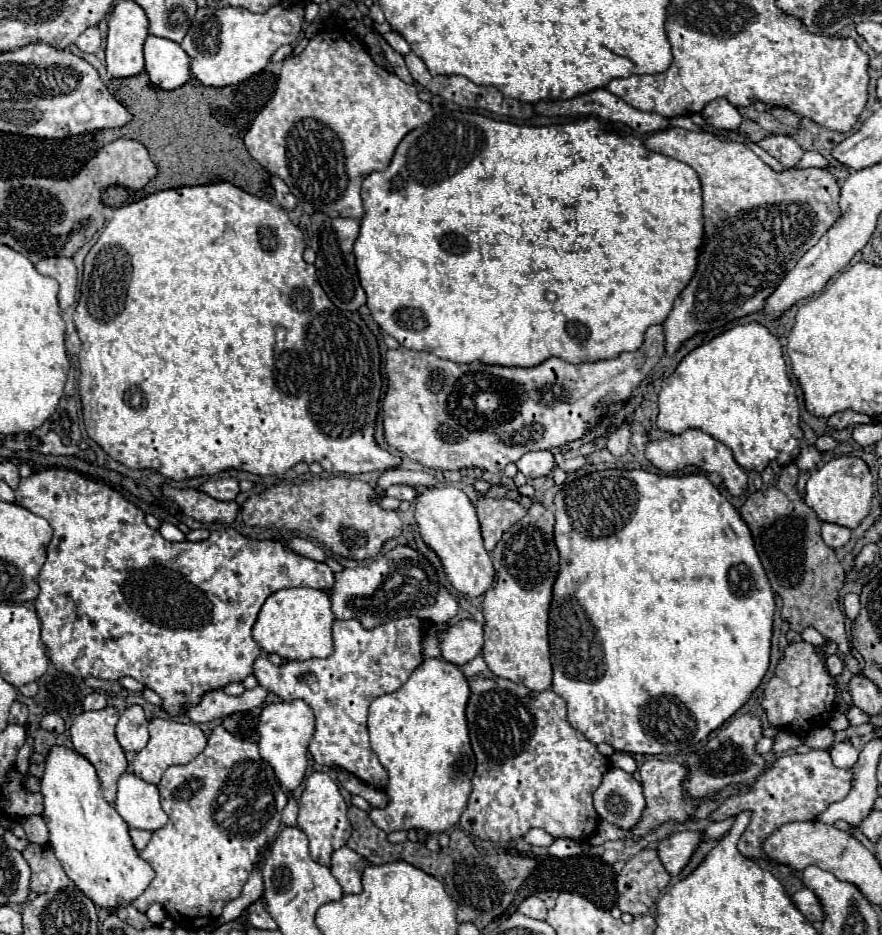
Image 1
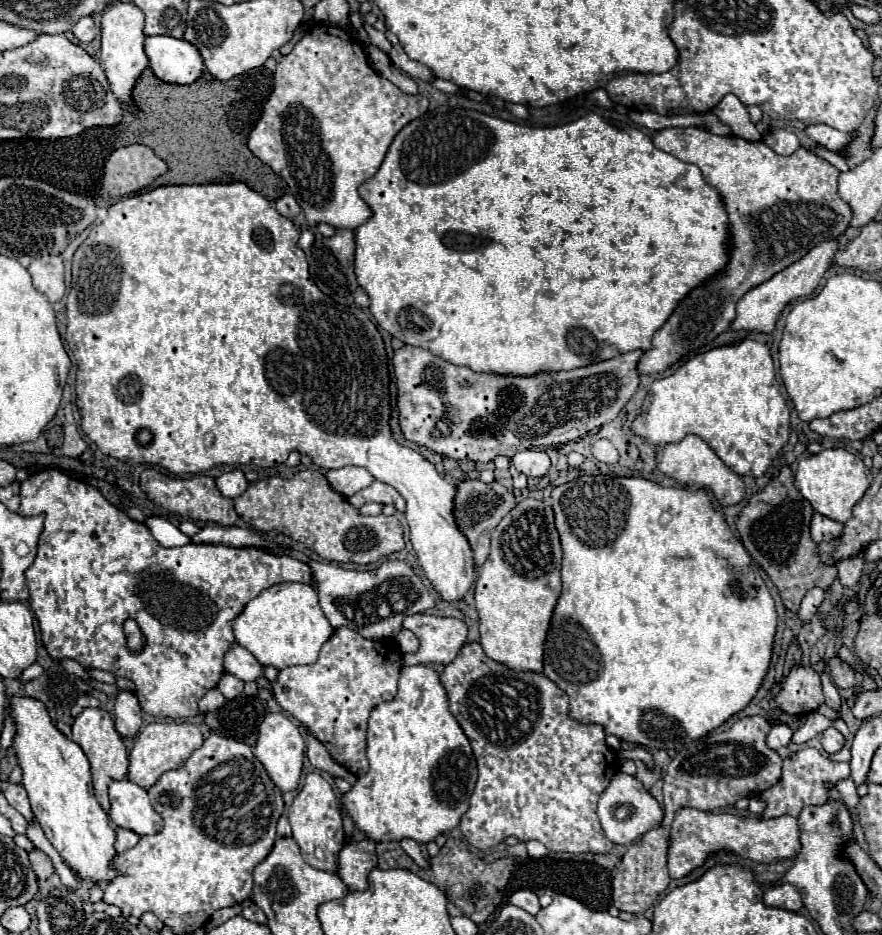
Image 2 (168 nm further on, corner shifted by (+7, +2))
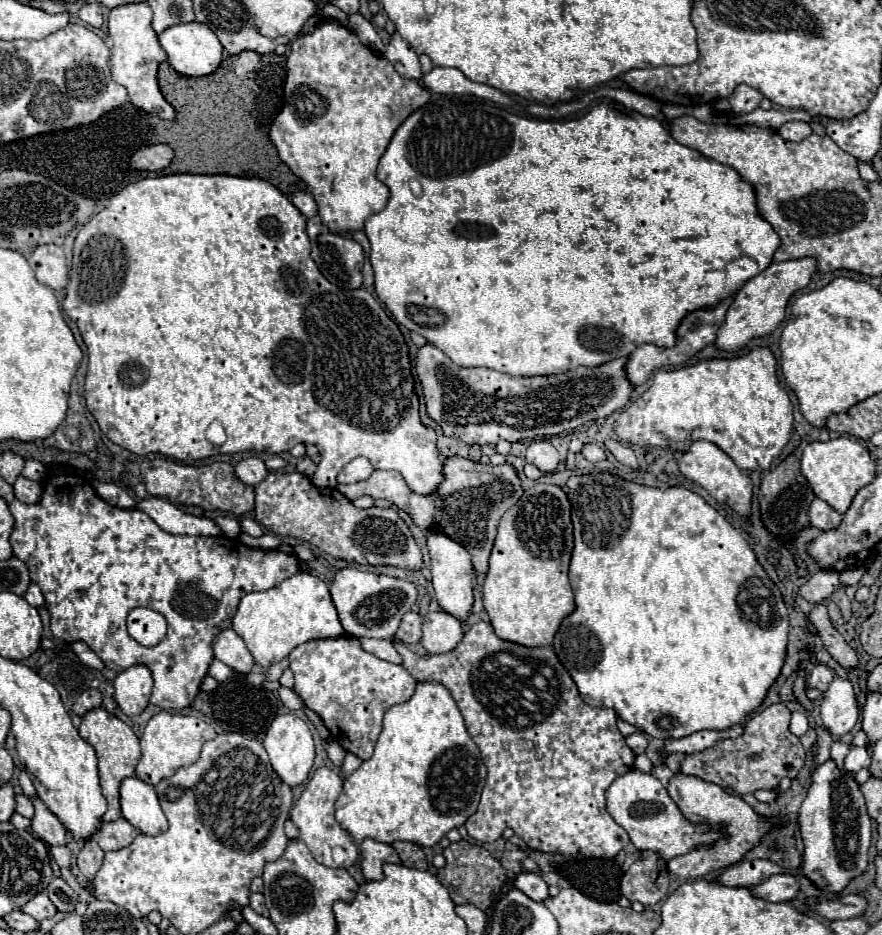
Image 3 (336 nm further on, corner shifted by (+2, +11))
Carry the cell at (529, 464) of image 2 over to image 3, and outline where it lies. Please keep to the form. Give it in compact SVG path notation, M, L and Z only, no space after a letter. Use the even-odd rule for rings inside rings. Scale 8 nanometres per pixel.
M533 441L525 453L527 463L535 465L541 473L551 473L559 465L559 453L549 441Z

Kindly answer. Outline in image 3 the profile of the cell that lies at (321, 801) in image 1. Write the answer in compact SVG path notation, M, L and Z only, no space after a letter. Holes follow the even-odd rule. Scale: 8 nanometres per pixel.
M317 769L291 809L291 821L299 829L299 839L309 847L313 857L327 867L349 869L359 857L359 847L353 843L347 831L343 831L335 821L335 801L343 791L343 779L333 769Z

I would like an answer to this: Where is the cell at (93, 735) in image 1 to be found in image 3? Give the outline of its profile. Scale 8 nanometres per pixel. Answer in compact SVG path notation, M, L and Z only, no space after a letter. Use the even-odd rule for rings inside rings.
M103 707L99 709L91 709L85 717L83 723L79 727L79 735L95 749L97 759L99 759L99 777L101 777L101 787L103 787L103 795L107 797L107 811L101 817L101 821L109 823L109 821L117 821L121 819L121 807L119 807L119 785L125 777L133 777L135 775L135 765L141 759L141 747L139 747L139 739L133 733L133 729L123 723L121 719L117 719L115 715L107 713Z

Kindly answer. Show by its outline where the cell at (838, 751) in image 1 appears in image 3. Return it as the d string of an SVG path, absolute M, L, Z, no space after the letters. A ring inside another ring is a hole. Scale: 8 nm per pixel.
M835 677L829 689L823 693L821 719L825 729L833 735L845 735L855 727L859 709L853 685L847 679Z

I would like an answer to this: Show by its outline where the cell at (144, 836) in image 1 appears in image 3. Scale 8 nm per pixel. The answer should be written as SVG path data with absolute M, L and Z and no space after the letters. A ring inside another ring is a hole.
M117 819L113 823L103 823L95 833L95 839L103 851L119 851L127 847L137 835L139 831L127 819Z

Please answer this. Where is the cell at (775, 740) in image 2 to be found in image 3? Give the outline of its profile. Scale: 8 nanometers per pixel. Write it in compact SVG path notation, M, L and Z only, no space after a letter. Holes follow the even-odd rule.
M795 711L795 713L793 713L793 717L791 717L791 725L789 725L789 729L791 729L797 737L805 735L805 731L809 729L809 721L807 721L807 717L805 717L803 713Z

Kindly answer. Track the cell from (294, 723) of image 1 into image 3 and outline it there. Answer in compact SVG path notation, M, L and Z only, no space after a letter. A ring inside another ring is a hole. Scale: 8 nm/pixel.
M277 715L265 735L265 741L263 741L265 749L267 749L267 755L269 755L269 761L273 765L273 771L289 785L301 785L307 777L309 777L309 771L313 767L313 759L315 759L315 743L313 743L313 735L311 735L311 729L307 727L307 723L297 717L297 715Z

